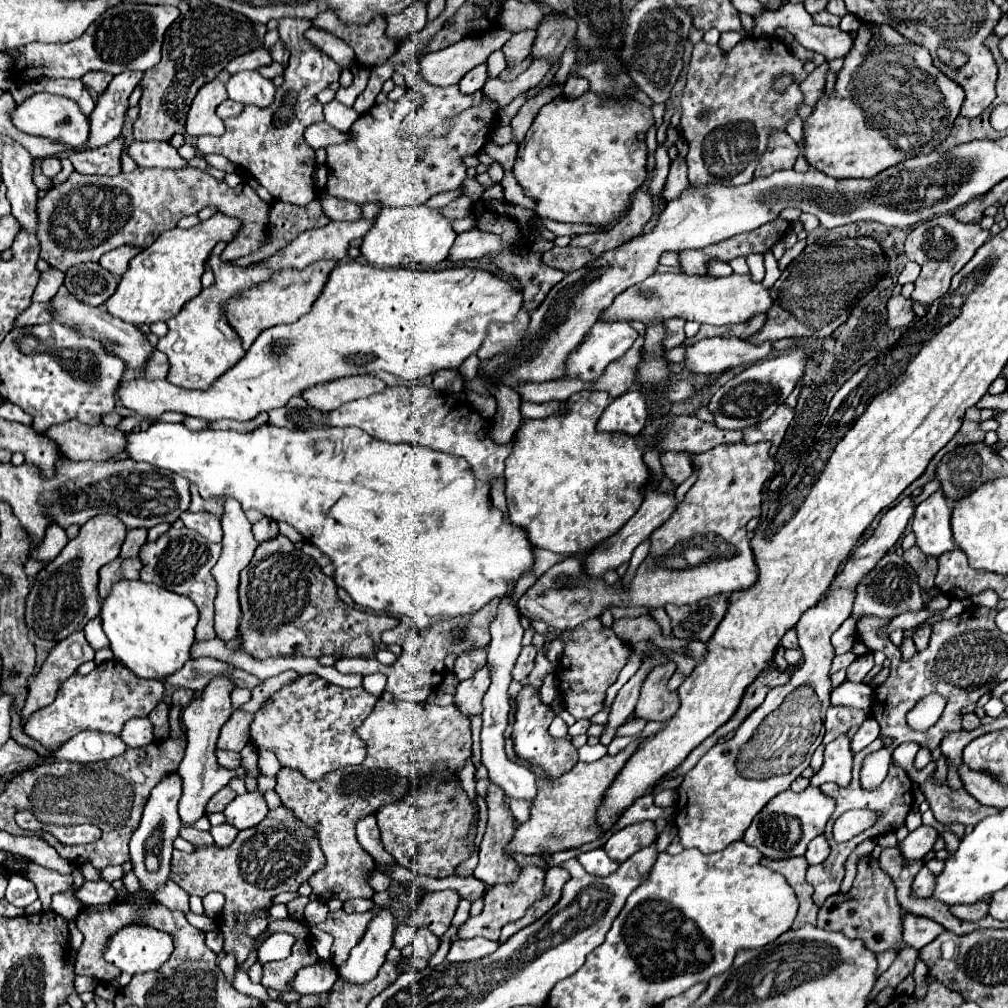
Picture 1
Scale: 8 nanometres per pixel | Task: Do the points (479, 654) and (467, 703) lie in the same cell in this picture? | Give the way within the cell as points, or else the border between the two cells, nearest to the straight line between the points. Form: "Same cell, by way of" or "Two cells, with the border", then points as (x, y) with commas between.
Two cells, with the border (460, 681), (465, 681), (466, 679), (475, 677), (475, 674), (477, 672), (480, 672), (480, 669), (483, 669), (485, 666), (488, 665)

